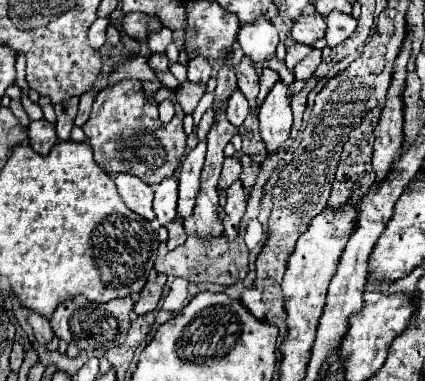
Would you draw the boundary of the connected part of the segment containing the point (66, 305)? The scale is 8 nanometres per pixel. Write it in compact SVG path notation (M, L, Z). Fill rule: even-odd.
M78 295L58 305L54 315L50 317L50 325L56 337L64 339L66 343L74 343L78 349L86 349L86 351L110 349L110 347L122 345L122 341L126 339L126 333L130 329L132 307L134 307L134 301L130 297L118 297L108 303L92 303L86 297Z

